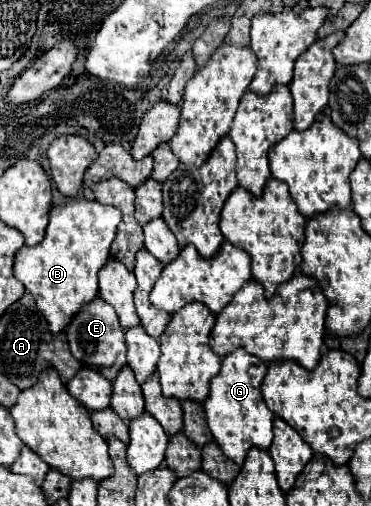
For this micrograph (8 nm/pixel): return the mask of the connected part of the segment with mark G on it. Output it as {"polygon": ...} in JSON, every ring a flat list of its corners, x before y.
{"polygon":[[242,347,228,353,222,359,220,373,210,381,210,395,204,401,204,413,214,441,222,447,224,455,234,463,242,465,250,447,268,449,272,441,272,421,274,413,266,407,260,393,262,379,266,375,266,363,260,357,246,353]]}

